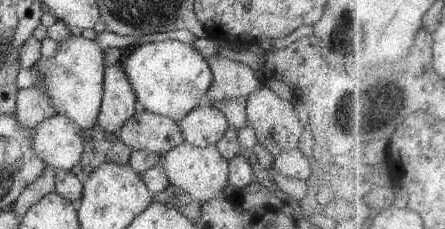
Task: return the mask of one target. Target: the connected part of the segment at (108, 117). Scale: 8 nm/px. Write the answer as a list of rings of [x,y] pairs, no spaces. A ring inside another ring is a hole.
[[[119,63],[106,64],[103,84],[97,124],[106,133],[117,136],[118,130],[137,112],[137,99]]]

